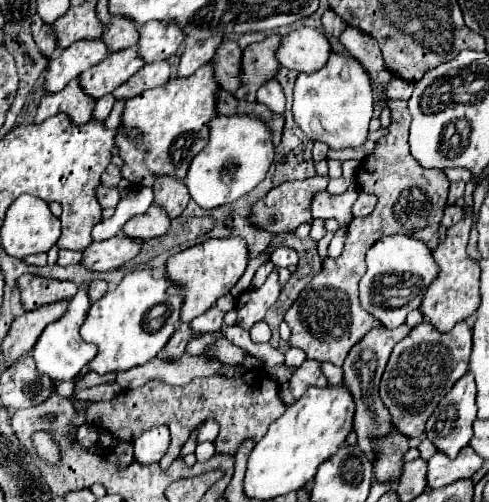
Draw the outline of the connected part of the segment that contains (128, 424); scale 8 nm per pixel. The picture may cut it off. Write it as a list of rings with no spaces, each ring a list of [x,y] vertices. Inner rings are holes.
[[[249,370],[245,376],[237,380],[225,376],[209,376],[209,378],[193,378],[185,386],[171,386],[161,380],[149,380],[147,384],[135,390],[121,390],[119,396],[109,402],[91,402],[87,410],[87,422],[97,428],[105,428],[111,434],[119,434],[123,440],[127,440],[125,434],[137,438],[147,428],[163,424],[169,426],[171,443],[167,453],[159,462],[161,468],[166,470],[179,456],[183,444],[187,442],[195,426],[207,422],[209,418],[215,418],[220,426],[219,435],[214,441],[216,451],[235,454],[237,446],[245,438],[253,438],[255,442],[261,440],[269,424],[275,422],[285,412],[285,408],[287,406],[279,400],[277,382],[271,380],[263,370],[261,376],[257,370]]]

